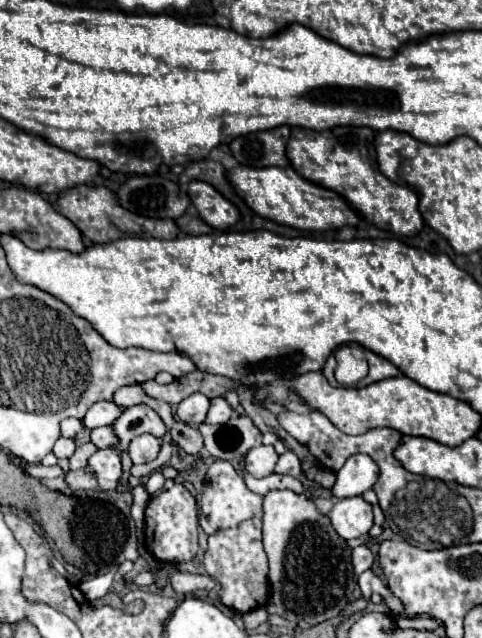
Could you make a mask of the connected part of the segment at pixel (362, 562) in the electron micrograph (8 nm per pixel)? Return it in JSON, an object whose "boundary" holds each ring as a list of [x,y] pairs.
{"boundary":[[[358,545],[352,549],[352,565],[354,565],[356,575],[368,571],[372,563],[374,563],[374,553],[366,545]]]}

